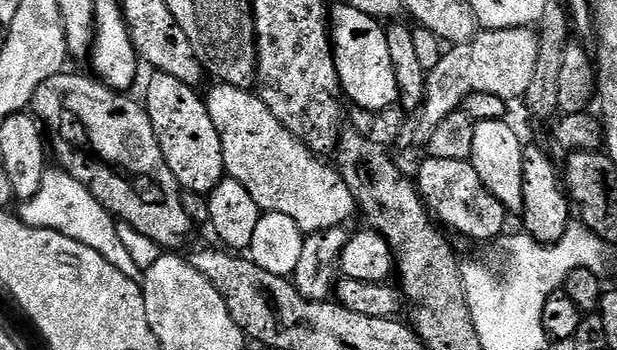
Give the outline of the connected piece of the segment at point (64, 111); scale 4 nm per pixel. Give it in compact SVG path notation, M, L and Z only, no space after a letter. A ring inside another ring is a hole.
M63 72L50 76L50 80L46 80L46 84L38 88L38 92L34 92L30 110L42 123L51 153L53 150L57 160L60 161L57 163L71 177L79 179L114 219L138 228L142 236L150 236L150 240L154 240L154 244L158 244L165 251L183 251L180 249L187 244L188 233L194 229L194 223L190 216L186 216L180 181L174 176L174 172L170 172L170 164L166 164L166 156L162 156L162 148L158 144L158 136L154 132L154 124L150 120L147 109L128 97L132 96L119 90L111 90L95 77L87 78L84 74ZM80 130L88 137L88 142L96 153L92 167L81 173Z

